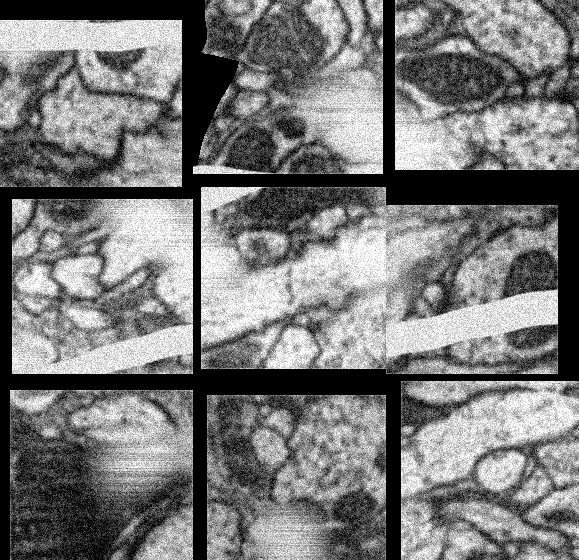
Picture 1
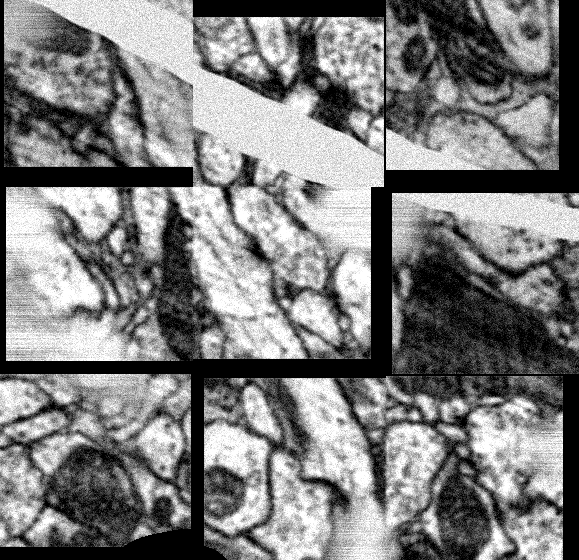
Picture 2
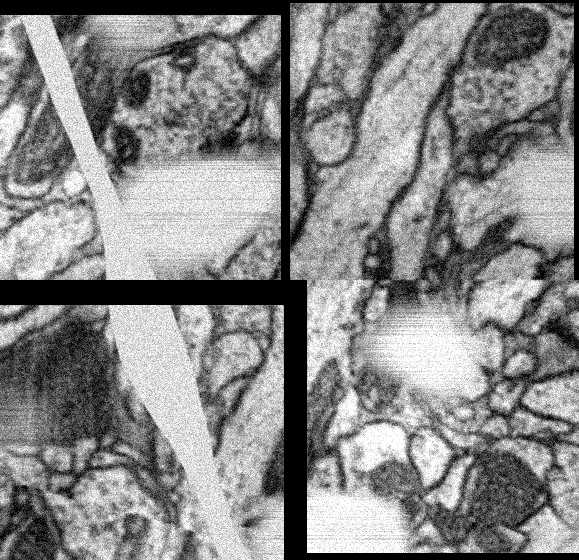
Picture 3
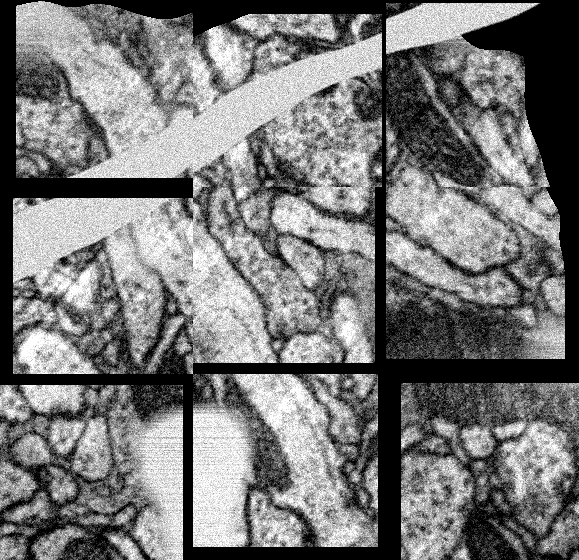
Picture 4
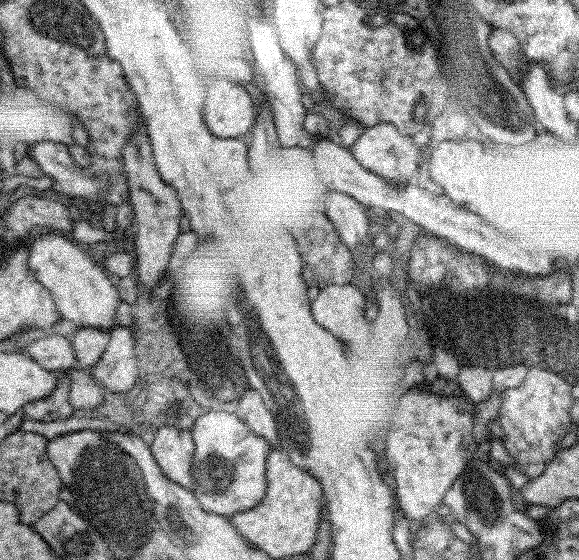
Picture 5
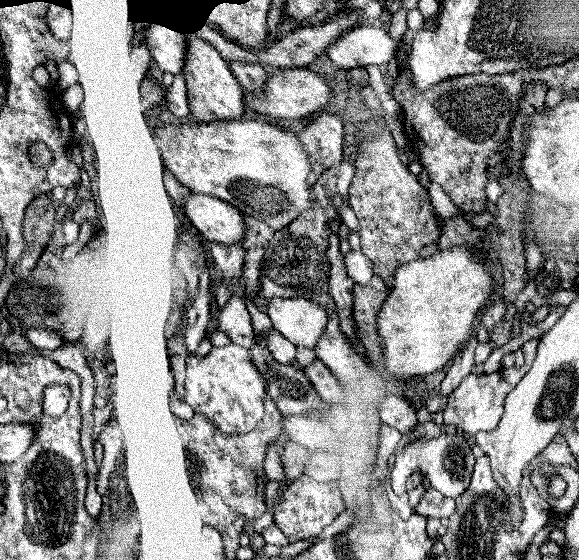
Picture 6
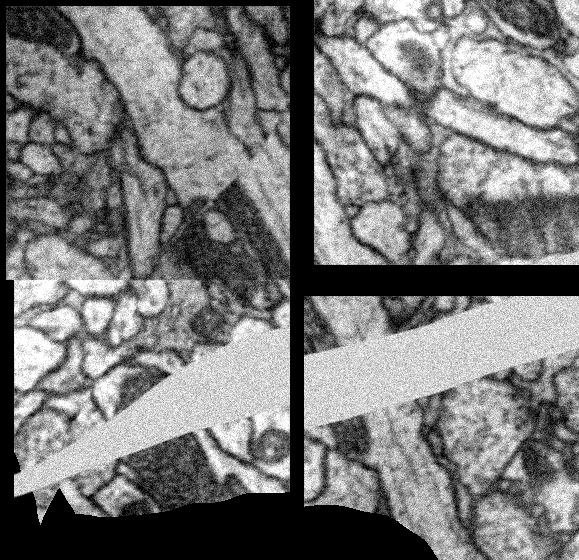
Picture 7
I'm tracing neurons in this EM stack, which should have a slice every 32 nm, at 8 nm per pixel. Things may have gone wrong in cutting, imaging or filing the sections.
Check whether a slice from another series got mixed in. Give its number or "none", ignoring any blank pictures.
6

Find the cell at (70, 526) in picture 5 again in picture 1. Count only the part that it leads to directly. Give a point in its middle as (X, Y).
(217, 38)

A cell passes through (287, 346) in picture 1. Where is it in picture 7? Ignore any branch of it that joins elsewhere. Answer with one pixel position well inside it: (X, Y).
(381, 225)

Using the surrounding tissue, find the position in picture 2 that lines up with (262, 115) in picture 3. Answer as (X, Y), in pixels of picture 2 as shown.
(303, 68)

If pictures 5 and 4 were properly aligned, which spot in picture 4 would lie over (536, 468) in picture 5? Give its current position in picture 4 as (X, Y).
(545, 522)

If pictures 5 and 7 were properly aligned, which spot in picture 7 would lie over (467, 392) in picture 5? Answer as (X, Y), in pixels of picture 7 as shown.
(518, 376)

